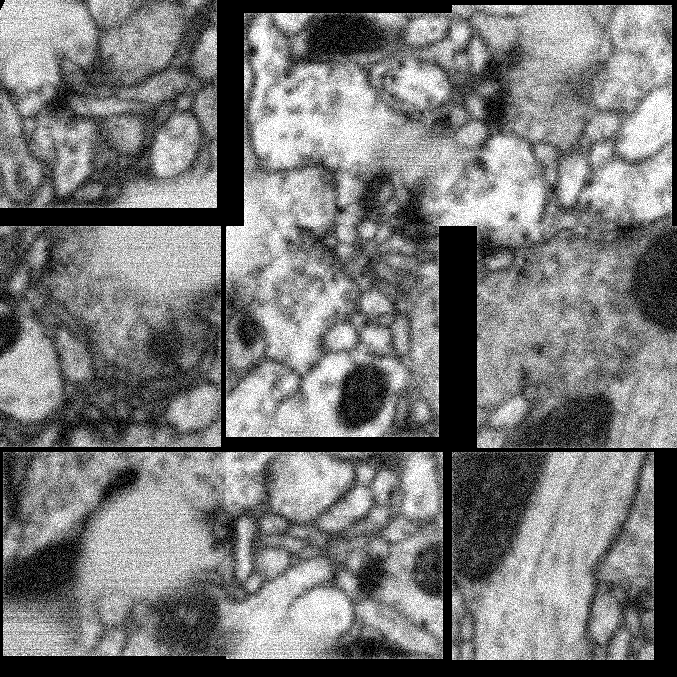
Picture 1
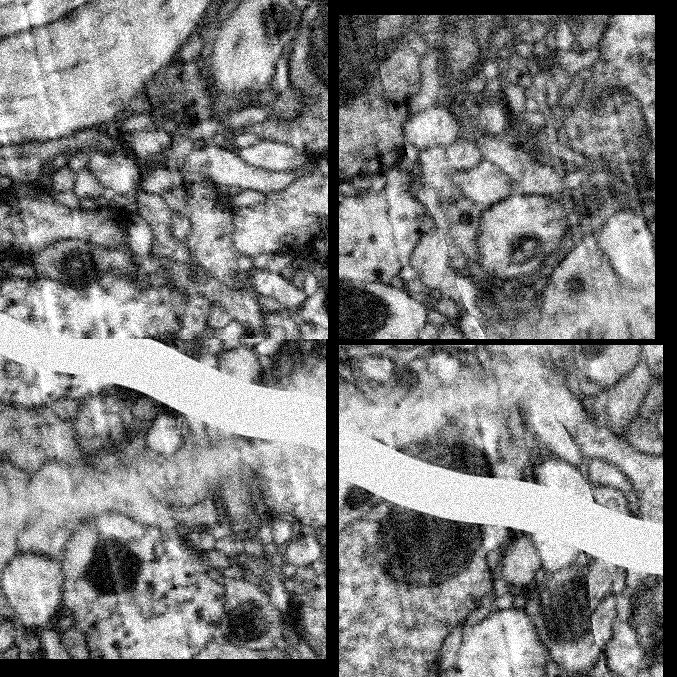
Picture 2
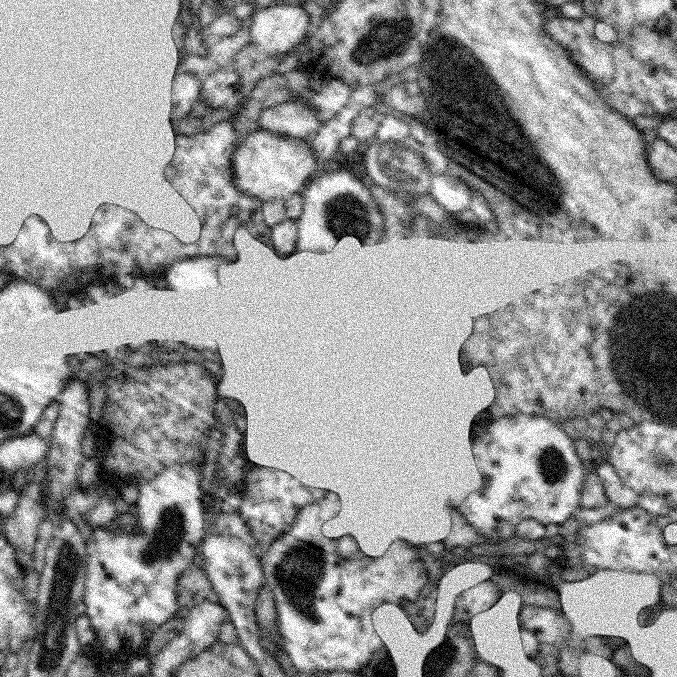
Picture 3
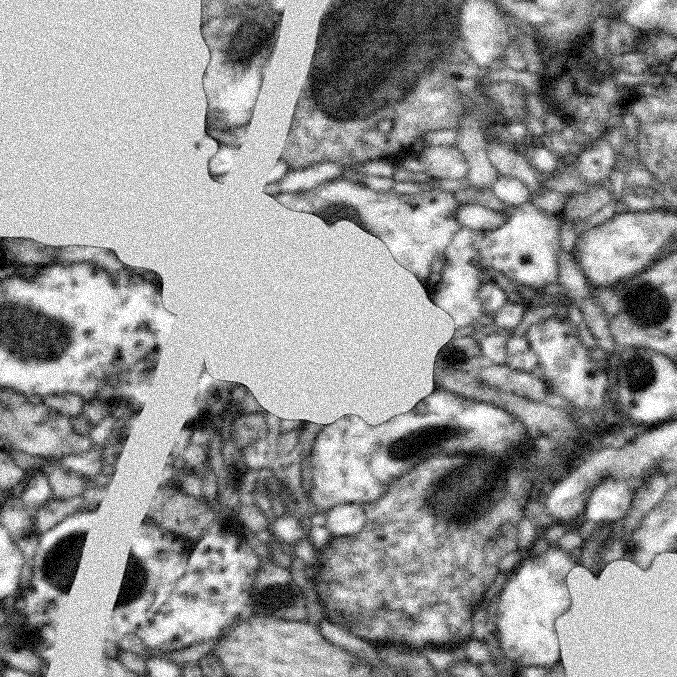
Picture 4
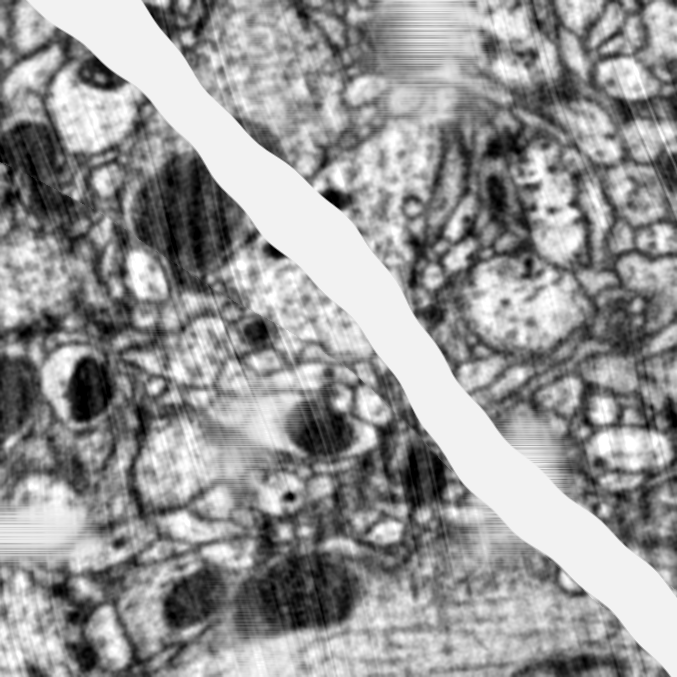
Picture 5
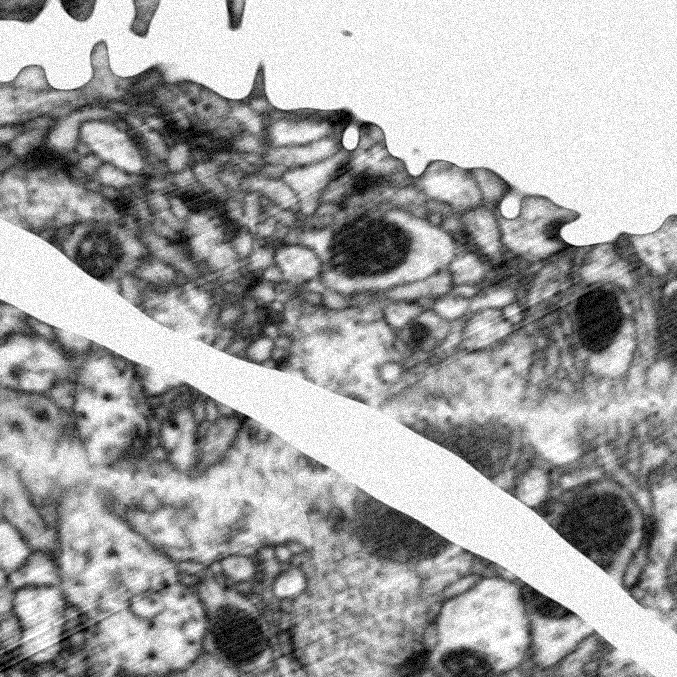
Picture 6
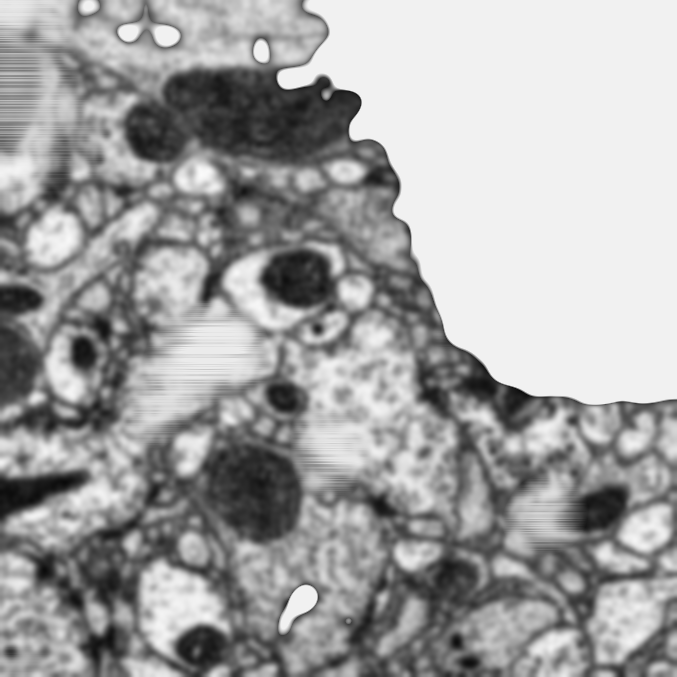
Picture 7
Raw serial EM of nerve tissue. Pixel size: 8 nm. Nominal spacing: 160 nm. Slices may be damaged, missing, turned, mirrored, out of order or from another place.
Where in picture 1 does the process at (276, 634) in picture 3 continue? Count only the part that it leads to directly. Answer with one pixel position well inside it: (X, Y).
(208, 105)

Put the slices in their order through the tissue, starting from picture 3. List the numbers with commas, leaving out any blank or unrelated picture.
3, 1, 7, 5, 6, 2, 4

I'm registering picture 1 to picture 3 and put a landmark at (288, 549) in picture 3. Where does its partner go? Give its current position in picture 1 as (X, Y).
(267, 180)

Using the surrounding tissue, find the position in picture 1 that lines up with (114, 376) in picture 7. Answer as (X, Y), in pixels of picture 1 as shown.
(217, 506)

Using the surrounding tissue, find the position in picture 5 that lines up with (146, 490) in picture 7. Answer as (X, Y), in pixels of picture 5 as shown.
(120, 253)

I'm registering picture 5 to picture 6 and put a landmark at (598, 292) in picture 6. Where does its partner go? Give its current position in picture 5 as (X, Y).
(90, 411)

